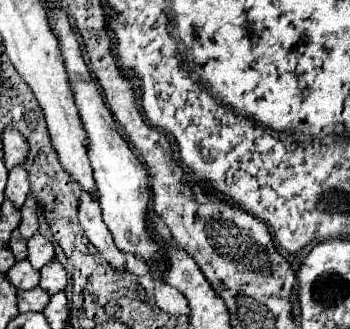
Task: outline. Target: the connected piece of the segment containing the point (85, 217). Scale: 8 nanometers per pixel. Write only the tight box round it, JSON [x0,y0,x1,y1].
[79,188,125,270]

